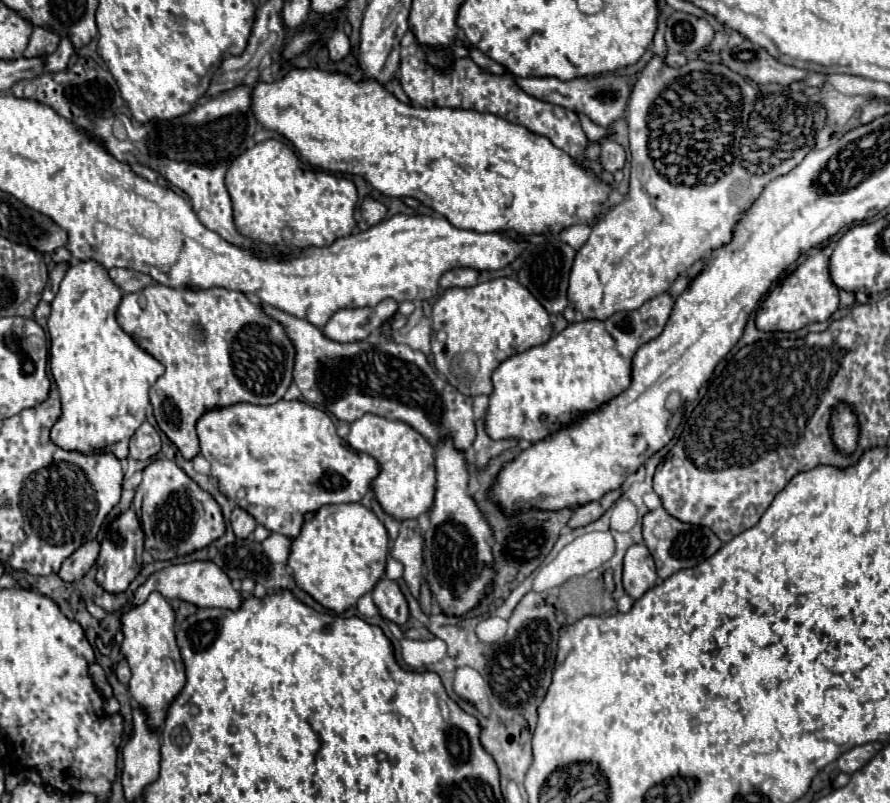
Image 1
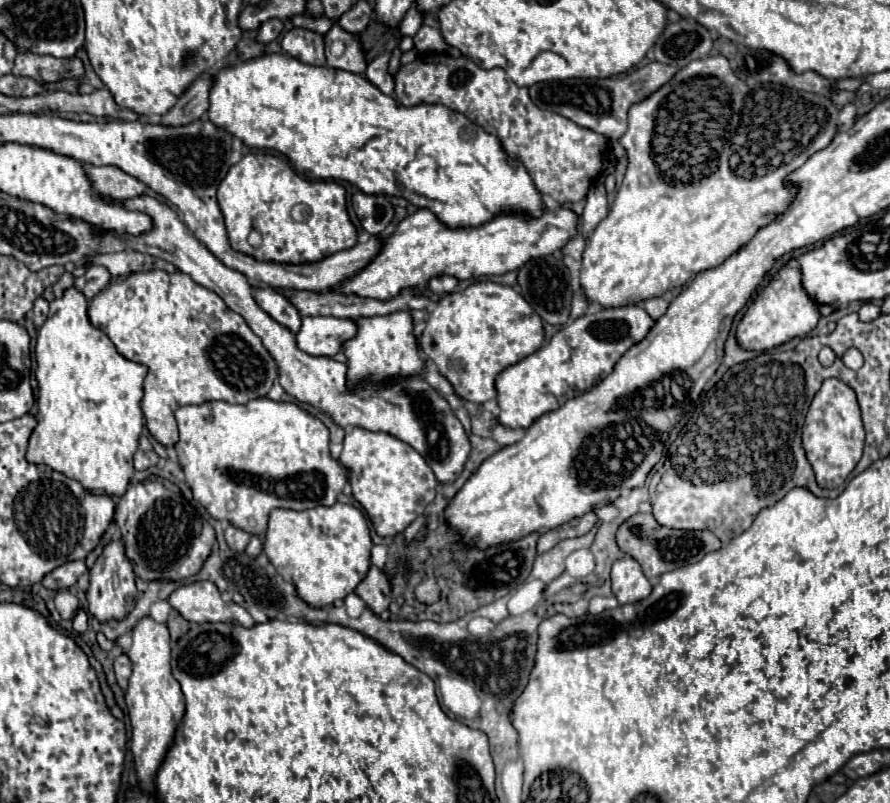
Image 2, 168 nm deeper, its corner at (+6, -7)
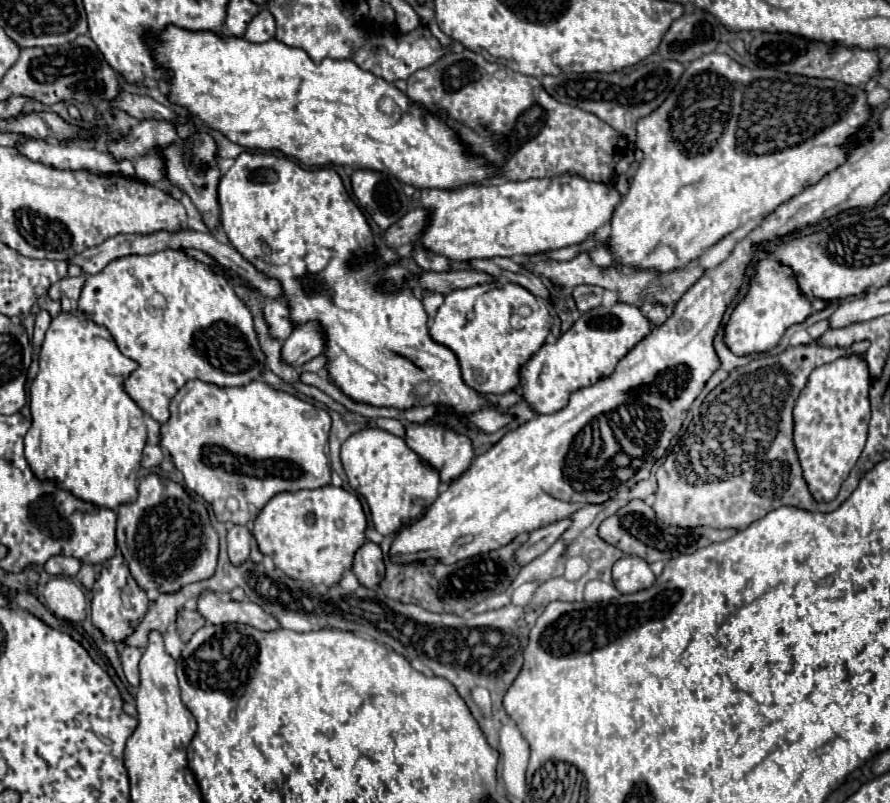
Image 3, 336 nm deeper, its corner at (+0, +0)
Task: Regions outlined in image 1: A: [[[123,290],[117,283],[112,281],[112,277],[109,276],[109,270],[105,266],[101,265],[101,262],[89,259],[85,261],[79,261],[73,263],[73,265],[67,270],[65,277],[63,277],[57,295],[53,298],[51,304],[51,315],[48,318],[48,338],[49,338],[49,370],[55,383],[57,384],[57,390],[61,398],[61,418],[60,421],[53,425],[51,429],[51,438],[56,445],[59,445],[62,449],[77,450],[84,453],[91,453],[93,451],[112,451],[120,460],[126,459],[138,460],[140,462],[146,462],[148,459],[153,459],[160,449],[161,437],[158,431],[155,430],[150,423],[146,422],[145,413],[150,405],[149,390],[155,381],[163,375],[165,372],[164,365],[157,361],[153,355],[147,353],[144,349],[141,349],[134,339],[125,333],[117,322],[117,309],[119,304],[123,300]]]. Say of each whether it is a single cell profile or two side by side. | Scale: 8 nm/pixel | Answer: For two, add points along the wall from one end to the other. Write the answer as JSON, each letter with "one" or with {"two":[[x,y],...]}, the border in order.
{"A":{"two":[[145,422],[129,438],[127,444],[128,458]]}}

